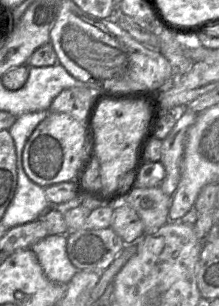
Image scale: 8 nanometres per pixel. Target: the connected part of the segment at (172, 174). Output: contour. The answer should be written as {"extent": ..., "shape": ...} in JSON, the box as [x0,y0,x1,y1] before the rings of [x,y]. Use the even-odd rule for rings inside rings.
{"extent":[159,111,198,197],"shape":[[[179,111],[175,126],[162,141],[160,162],[165,168],[165,178],[159,187],[170,197],[175,193],[180,181],[187,131],[196,121],[198,114]]]}

